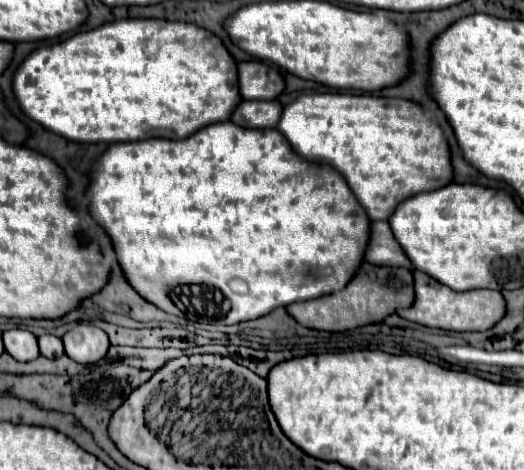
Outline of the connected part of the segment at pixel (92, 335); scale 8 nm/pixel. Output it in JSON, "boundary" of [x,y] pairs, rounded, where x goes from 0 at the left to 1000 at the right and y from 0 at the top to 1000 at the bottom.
{"boundary":[[[147,689],[120,715],[124,753],[151,774],[181,774],[208,745],[204,711],[177,689]]]}

